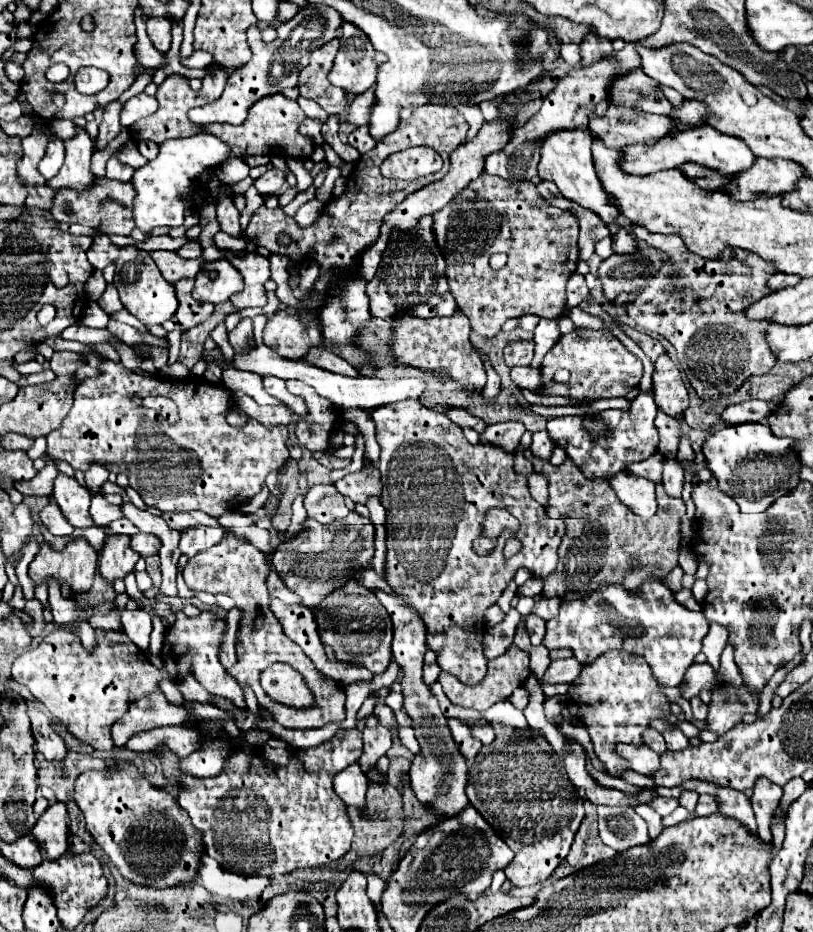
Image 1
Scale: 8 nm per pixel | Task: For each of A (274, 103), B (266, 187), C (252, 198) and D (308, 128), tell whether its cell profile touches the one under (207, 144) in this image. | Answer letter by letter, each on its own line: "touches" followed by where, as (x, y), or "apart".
A: touches (220, 138)
B: apart
C: apart
D: apart

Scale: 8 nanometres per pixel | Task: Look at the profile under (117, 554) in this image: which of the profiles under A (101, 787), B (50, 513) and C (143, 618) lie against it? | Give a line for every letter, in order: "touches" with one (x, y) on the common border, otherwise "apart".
A: apart
B: apart
C: apart

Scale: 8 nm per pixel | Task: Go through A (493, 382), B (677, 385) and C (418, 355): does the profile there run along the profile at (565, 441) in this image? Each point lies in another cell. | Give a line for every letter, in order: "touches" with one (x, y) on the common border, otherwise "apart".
A: apart
B: touches (654, 399)
C: apart

